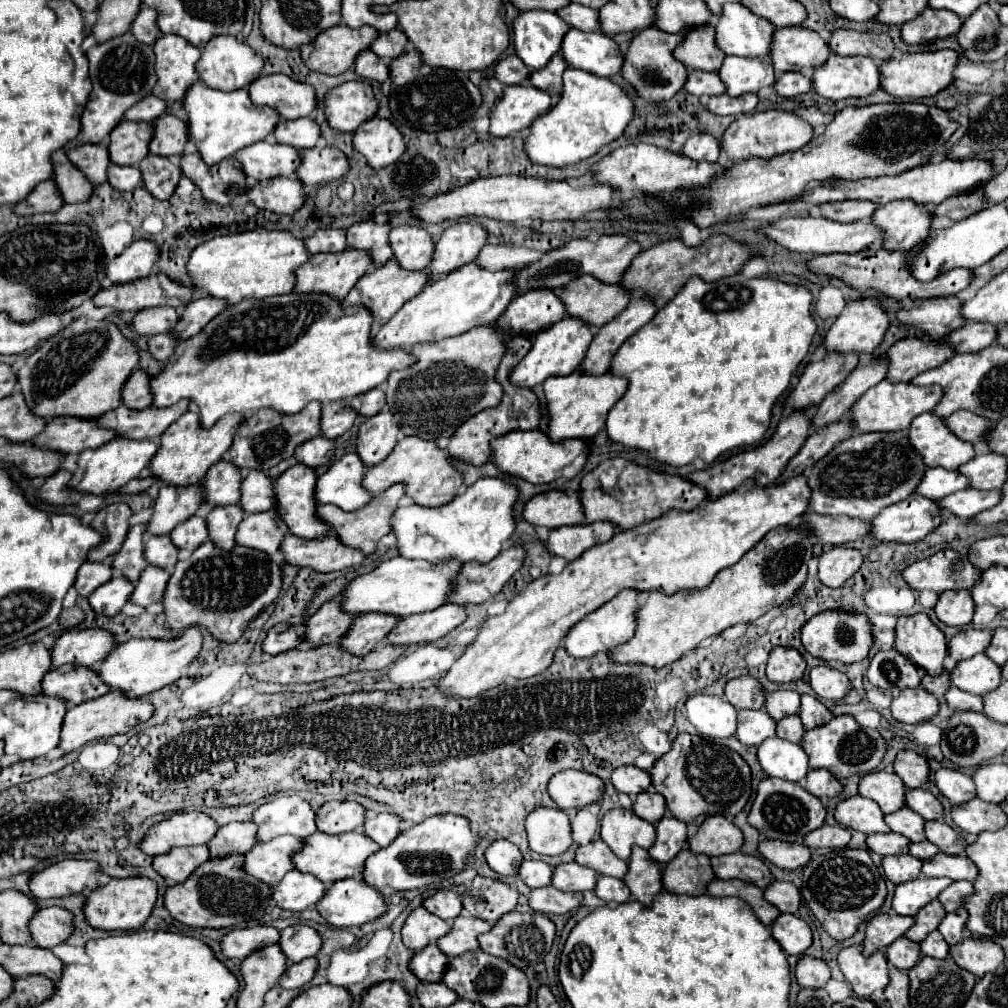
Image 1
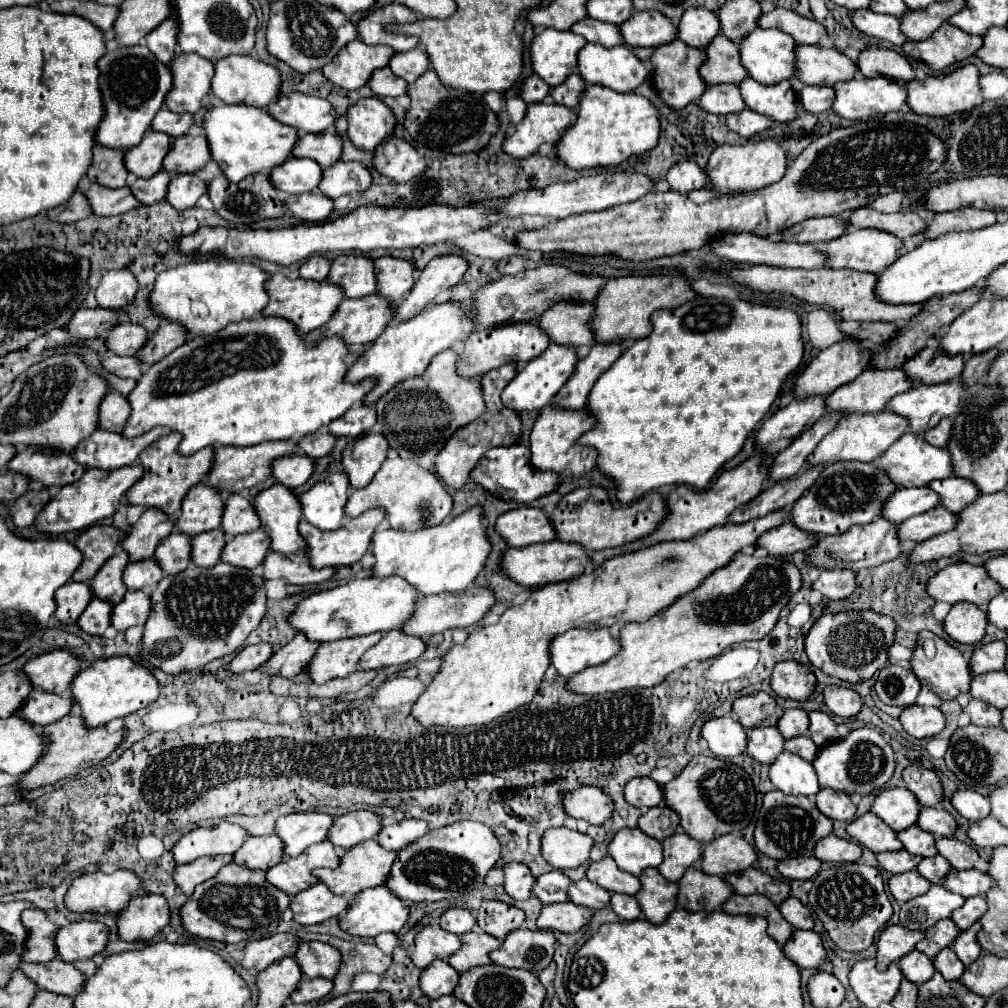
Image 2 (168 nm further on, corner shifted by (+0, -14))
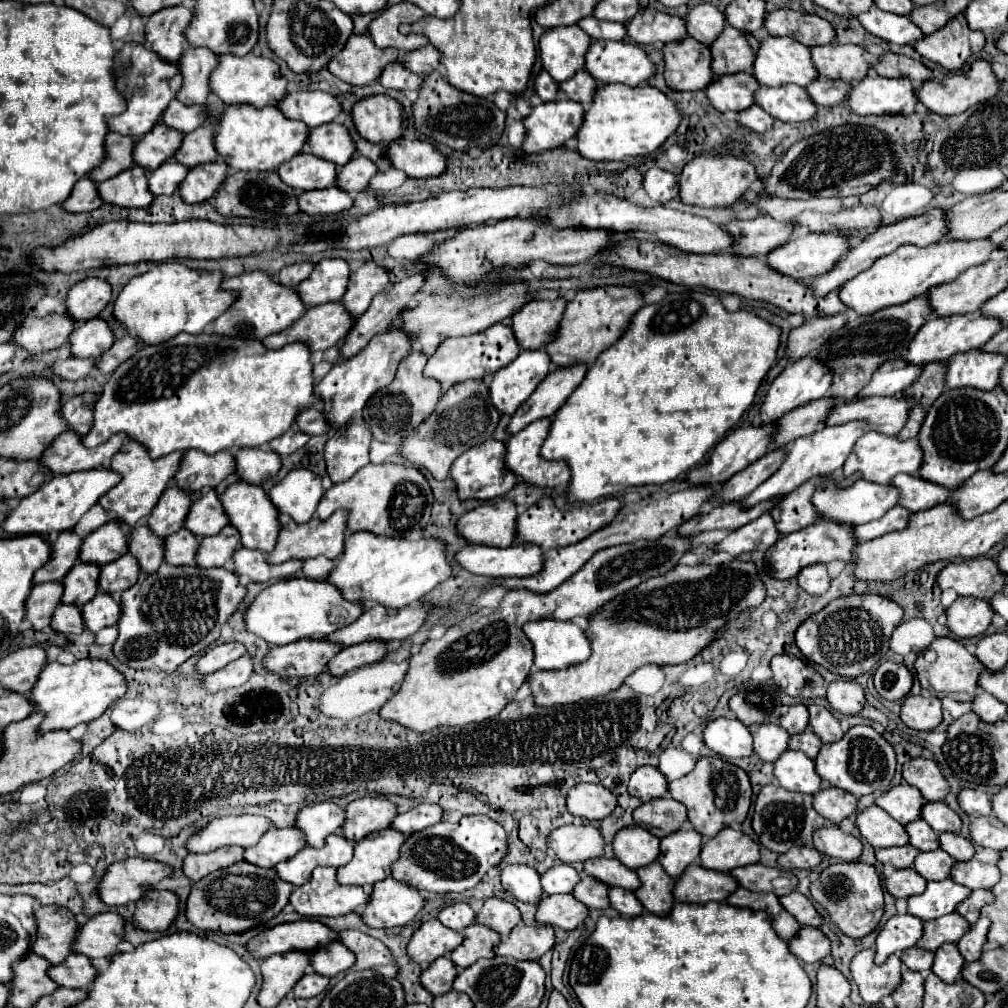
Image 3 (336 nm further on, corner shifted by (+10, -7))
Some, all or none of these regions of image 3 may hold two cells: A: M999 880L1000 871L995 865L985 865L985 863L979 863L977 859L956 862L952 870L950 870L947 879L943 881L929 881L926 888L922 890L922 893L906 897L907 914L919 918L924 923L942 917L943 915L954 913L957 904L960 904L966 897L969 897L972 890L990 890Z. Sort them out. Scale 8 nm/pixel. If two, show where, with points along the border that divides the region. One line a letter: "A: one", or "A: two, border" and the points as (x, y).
A: two, border (948, 878), (960, 884), (972, 889)

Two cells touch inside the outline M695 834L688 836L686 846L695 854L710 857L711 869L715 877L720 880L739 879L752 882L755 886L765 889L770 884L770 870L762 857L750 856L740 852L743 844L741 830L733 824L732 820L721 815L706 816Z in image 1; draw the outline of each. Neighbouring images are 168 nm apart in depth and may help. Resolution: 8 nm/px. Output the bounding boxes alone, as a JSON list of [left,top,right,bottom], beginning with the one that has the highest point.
[[686,815,743,857],[710,851,770,889]]

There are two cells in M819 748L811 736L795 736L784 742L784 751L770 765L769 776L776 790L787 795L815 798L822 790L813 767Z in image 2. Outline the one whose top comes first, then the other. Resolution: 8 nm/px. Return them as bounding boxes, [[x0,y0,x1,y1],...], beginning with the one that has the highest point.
[[784,736,819,762],[769,751,822,798]]

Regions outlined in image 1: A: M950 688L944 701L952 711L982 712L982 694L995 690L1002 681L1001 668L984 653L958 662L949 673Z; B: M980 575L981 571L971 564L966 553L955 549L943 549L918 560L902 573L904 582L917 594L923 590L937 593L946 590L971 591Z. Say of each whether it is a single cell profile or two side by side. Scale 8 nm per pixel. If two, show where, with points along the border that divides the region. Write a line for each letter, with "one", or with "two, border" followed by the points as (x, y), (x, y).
A: two, border (952, 686), (954, 685), (981, 697)
B: one

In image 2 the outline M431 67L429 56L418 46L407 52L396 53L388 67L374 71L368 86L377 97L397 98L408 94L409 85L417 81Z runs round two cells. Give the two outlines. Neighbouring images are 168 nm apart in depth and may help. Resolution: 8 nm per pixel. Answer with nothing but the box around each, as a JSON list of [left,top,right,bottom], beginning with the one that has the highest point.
[[388,46,431,85],[368,67,409,99]]

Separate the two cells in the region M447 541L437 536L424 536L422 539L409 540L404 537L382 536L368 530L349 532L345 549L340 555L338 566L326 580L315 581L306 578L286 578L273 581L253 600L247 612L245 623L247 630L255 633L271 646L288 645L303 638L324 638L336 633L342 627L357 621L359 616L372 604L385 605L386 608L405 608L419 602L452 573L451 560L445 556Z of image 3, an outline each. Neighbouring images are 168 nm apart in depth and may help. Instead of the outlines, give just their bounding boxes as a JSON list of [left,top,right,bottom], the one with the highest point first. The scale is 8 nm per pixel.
[[326,530,452,608],[245,577,366,646]]

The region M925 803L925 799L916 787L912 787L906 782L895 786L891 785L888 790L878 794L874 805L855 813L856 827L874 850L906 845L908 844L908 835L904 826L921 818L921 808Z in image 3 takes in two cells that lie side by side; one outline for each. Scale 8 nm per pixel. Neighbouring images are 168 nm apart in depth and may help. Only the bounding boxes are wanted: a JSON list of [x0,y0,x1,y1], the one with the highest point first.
[[874,782,925,826],[856,805,908,850]]

